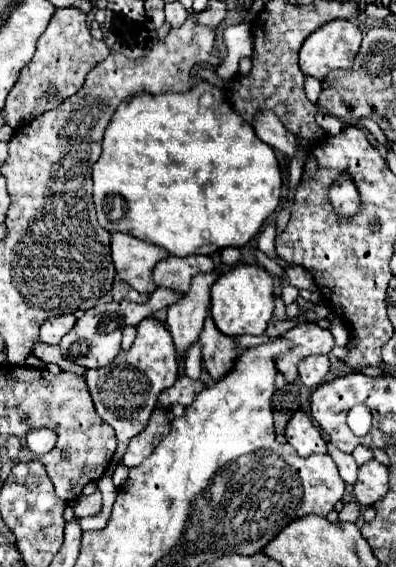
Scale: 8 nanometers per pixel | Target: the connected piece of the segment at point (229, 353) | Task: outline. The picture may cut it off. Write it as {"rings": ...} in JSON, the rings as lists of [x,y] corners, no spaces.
{"rings":[[[208,316],[204,322],[204,330],[200,334],[202,342],[202,358],[204,358],[204,368],[212,376],[212,380],[222,380],[232,368],[238,358],[236,342],[230,336],[224,336],[220,330],[216,332],[214,320]]]}

